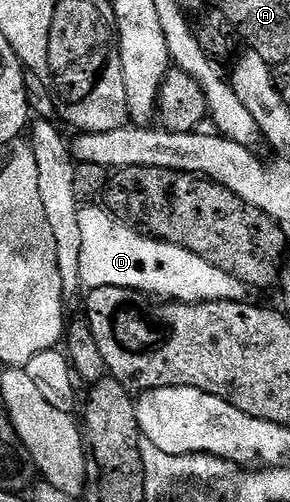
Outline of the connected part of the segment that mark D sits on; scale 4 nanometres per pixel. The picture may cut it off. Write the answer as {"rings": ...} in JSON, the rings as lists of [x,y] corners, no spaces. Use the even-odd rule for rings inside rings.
{"rings":[[[100,205],[80,207],[78,226],[82,228],[82,261],[80,281],[85,288],[129,287],[164,301],[202,303],[205,300],[229,299],[243,303],[250,289],[238,277],[230,277],[217,267],[211,267],[198,253],[190,253],[163,239],[149,239],[120,222]]]}

